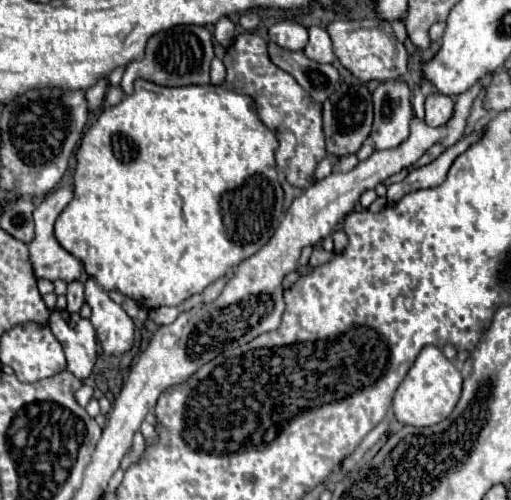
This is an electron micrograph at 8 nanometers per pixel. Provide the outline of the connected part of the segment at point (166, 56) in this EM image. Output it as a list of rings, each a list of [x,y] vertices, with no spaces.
[[[174,26],[166,32],[154,34],[146,44],[146,54],[138,62],[130,62],[124,72],[122,88],[128,94],[136,78],[150,80],[162,86],[188,86],[210,84],[210,62],[214,58],[212,34],[204,26]]]

